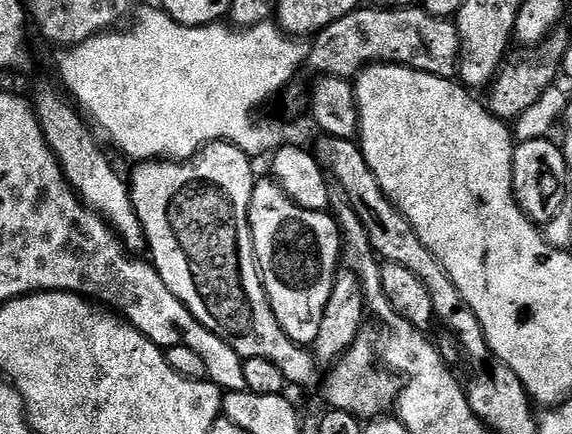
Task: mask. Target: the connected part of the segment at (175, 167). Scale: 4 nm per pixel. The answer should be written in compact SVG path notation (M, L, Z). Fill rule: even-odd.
M212 142L186 160L152 160L138 163L129 174L131 203L143 225L146 245L151 246L150 261L169 284L169 292L197 316L209 332L221 336L240 358L273 360L292 387L303 386L315 378L317 359L310 349L298 346L277 324L273 308L263 287L263 275L255 259L255 241L247 219L247 209L255 191L257 175L251 171L252 159L232 142Z

